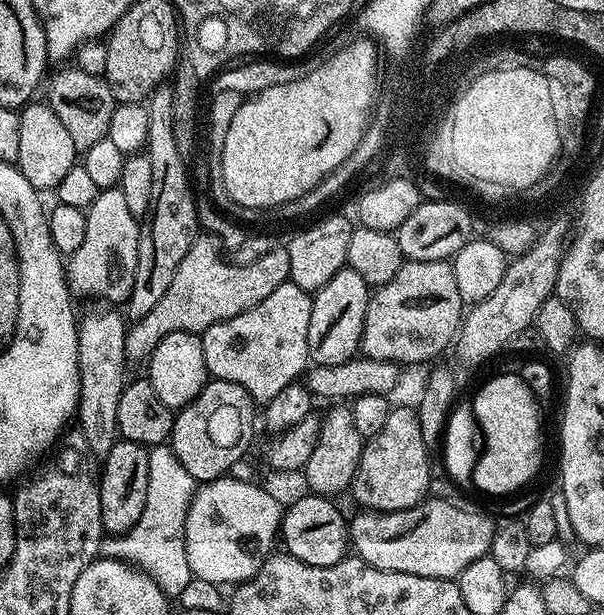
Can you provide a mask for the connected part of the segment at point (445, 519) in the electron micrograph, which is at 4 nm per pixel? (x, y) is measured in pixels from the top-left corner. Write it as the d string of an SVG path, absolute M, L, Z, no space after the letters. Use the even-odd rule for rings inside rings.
M425 498L417 507L405 511L369 511L361 510L361 515L351 516L350 543L355 554L367 561L372 567L394 573L410 573L418 577L438 577L455 580L474 561L489 554L492 549L493 520L479 515L476 511L456 508L444 499Z

